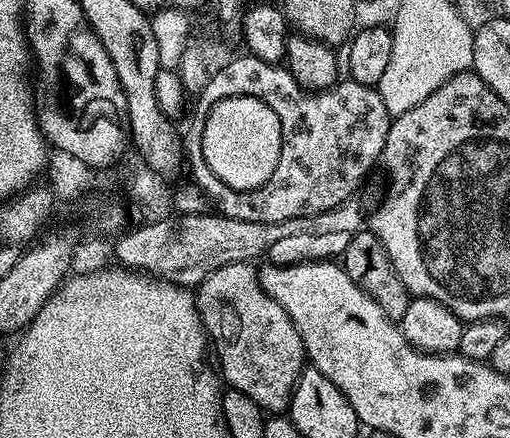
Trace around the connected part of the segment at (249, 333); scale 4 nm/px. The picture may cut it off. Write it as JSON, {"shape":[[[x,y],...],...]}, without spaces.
{"shape":[[[240,261],[208,273],[195,289],[197,314],[201,317],[206,338],[211,342],[212,352],[213,349],[217,352],[216,364],[224,384],[255,399],[257,406],[266,414],[281,415],[289,408],[289,400],[293,398],[293,389],[301,378],[301,370],[306,368],[307,358],[303,339],[299,331],[295,331],[295,323],[291,323],[287,311],[283,311],[283,307],[279,307],[279,303],[275,303],[275,299],[265,293],[258,270],[253,268],[250,262]]]}

